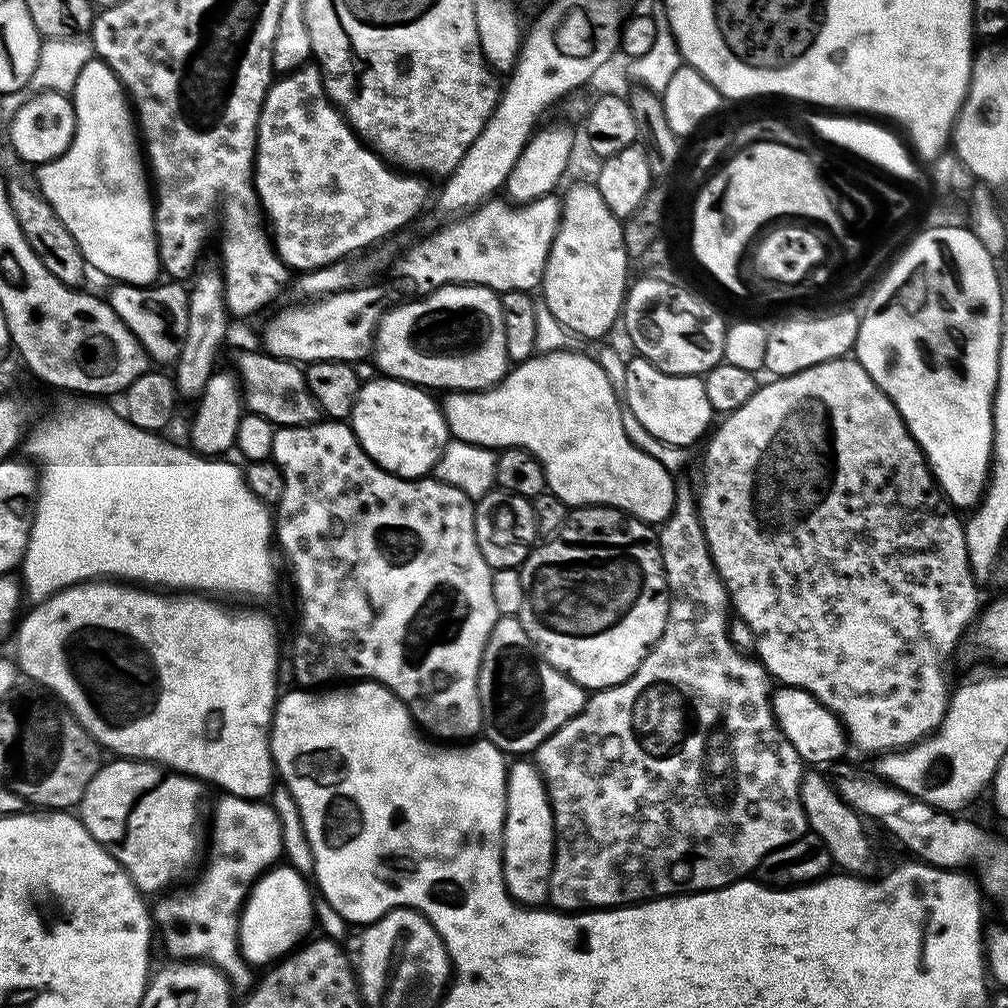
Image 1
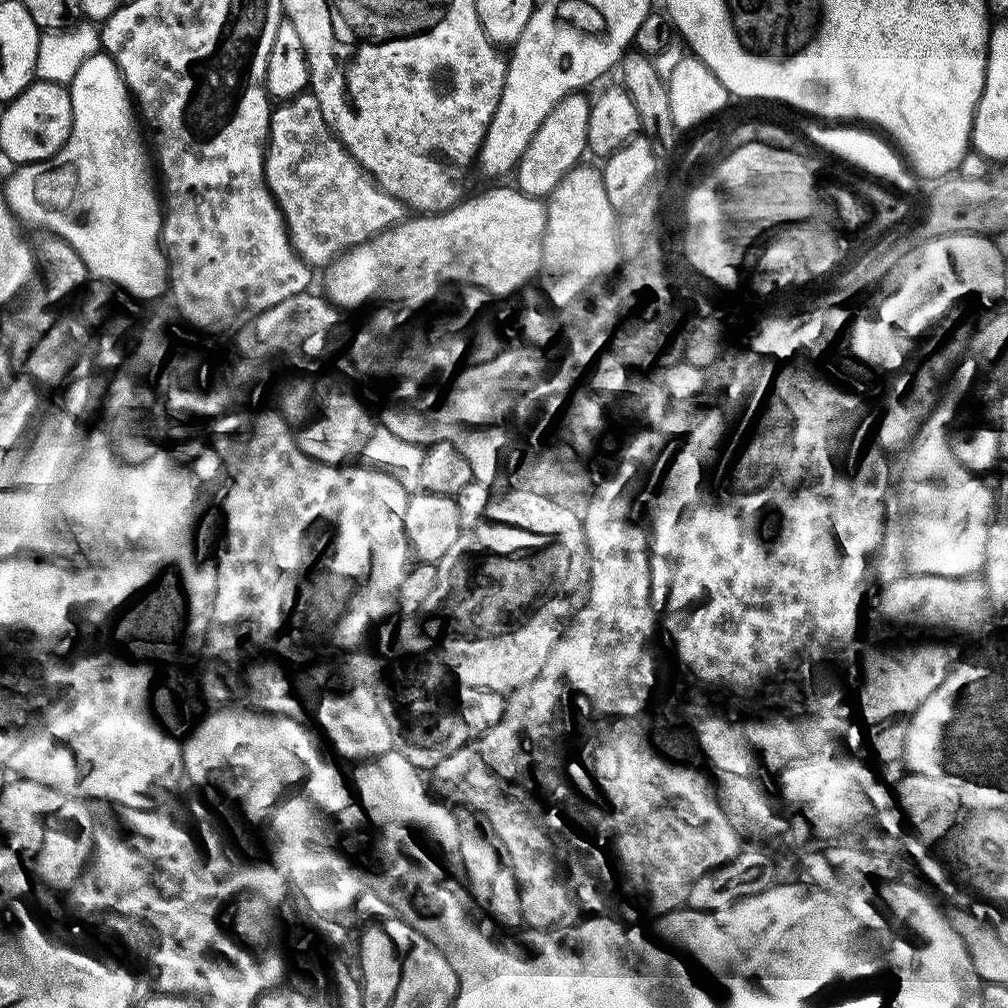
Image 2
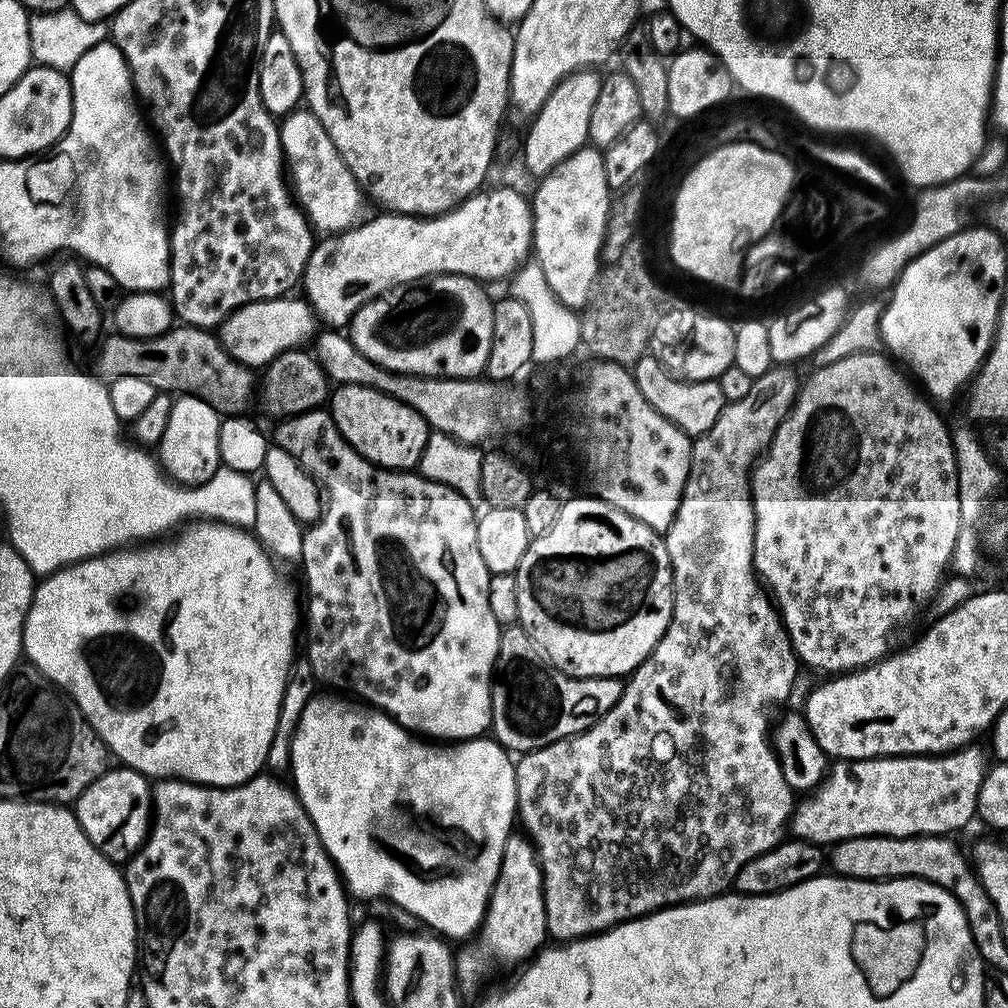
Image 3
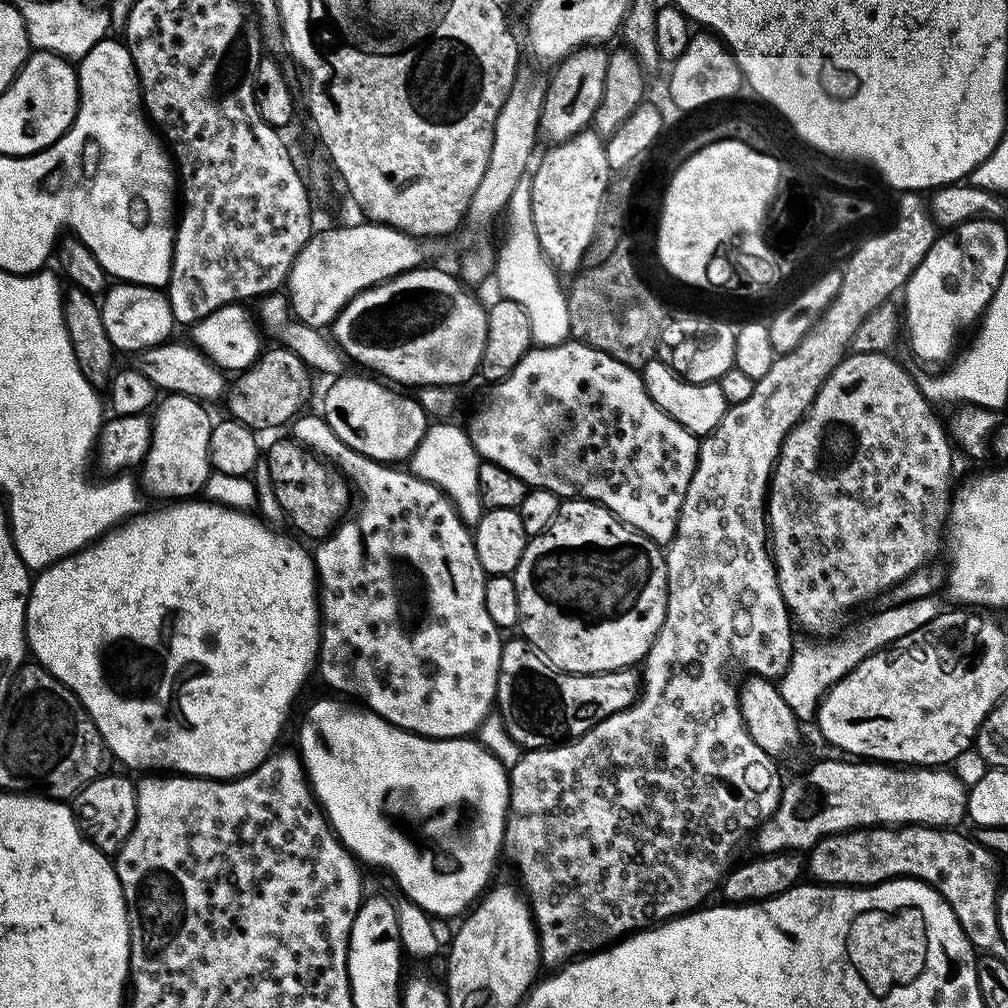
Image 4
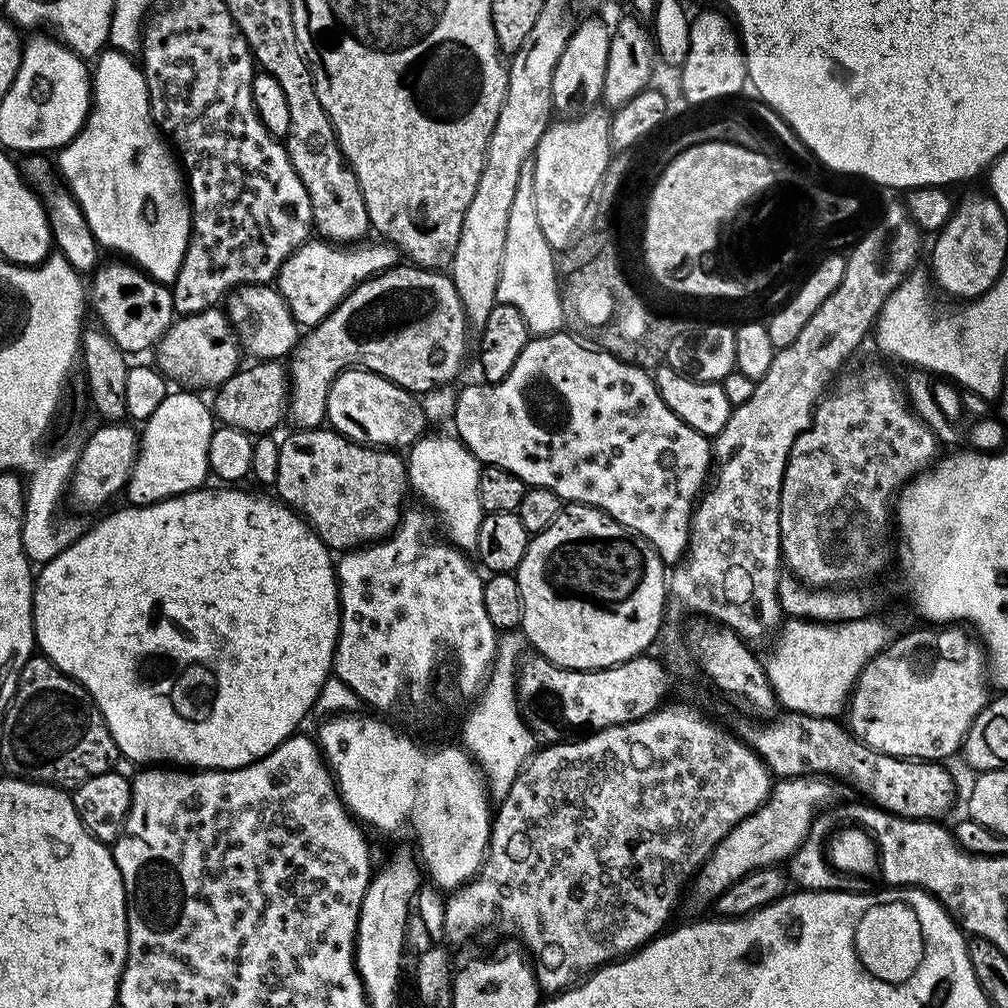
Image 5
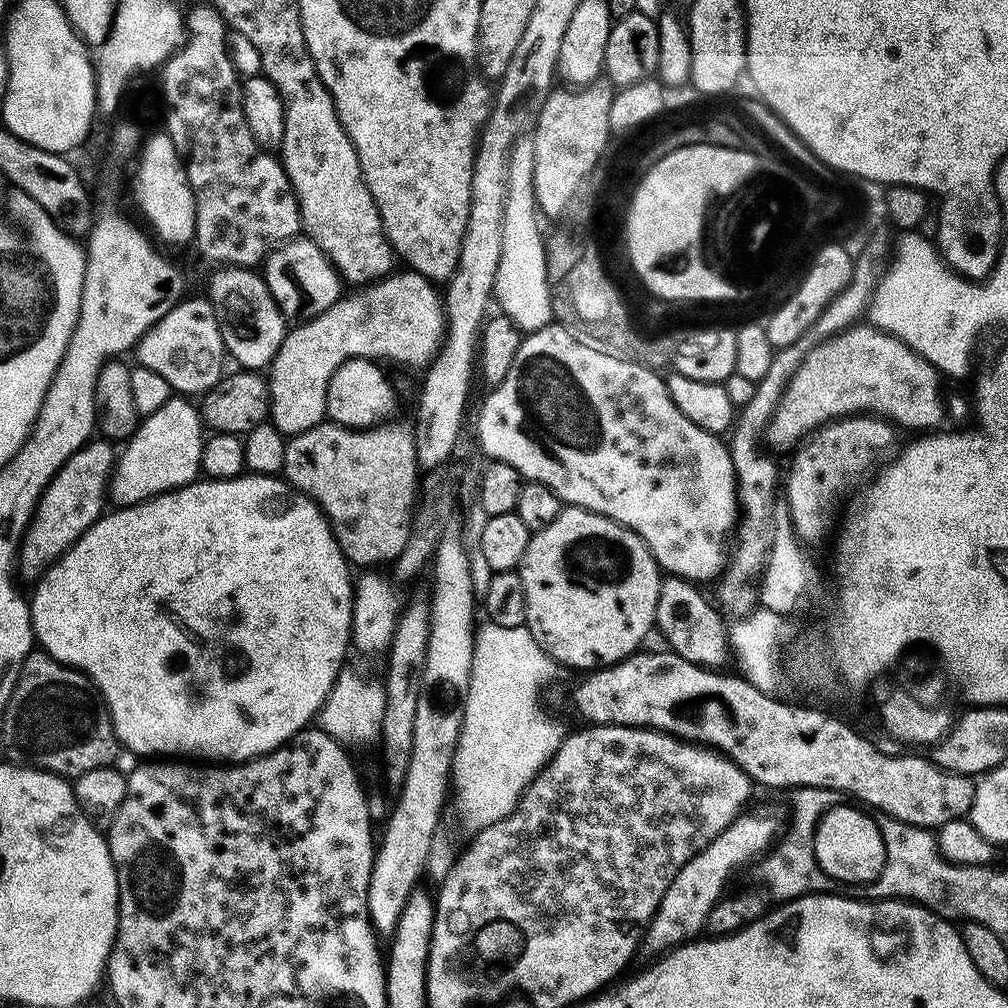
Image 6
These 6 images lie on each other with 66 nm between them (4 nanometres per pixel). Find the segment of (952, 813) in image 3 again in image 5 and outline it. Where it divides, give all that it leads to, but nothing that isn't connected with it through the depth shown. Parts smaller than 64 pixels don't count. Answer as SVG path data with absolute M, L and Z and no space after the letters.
M789 776L773 783L768 793L768 802L754 810L742 822L738 822L718 842L718 846L708 856L708 860L694 877L696 896L700 900L715 901L738 878L750 874L759 868L780 866L791 861L793 854L800 848L808 836L812 824L822 810L829 807L832 800L832 788L823 776Z

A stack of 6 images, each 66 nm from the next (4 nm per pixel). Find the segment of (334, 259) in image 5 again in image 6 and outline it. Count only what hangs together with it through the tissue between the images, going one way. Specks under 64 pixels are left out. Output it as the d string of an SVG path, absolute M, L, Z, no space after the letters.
M293 238L273 248L263 261L262 277L281 314L292 322L303 322L322 314L322 310L342 296L340 273L324 257L324 252L307 238Z

